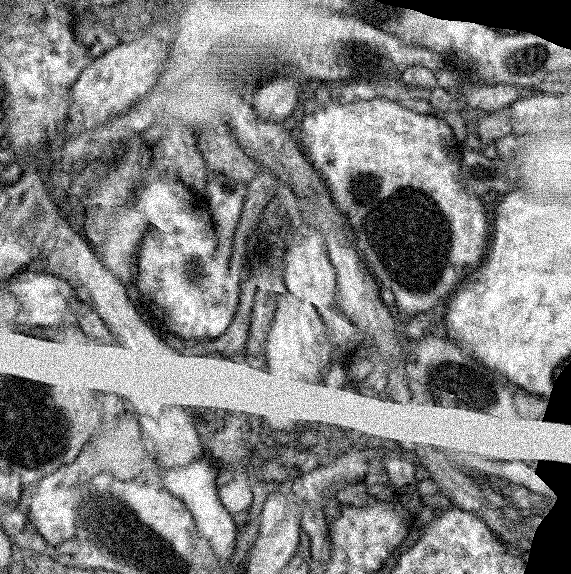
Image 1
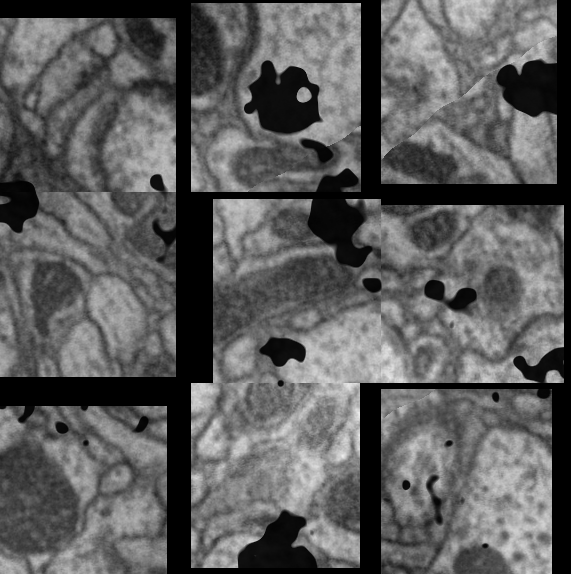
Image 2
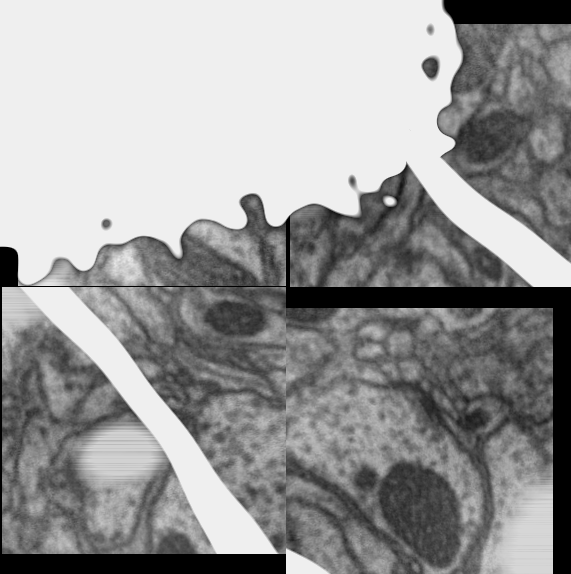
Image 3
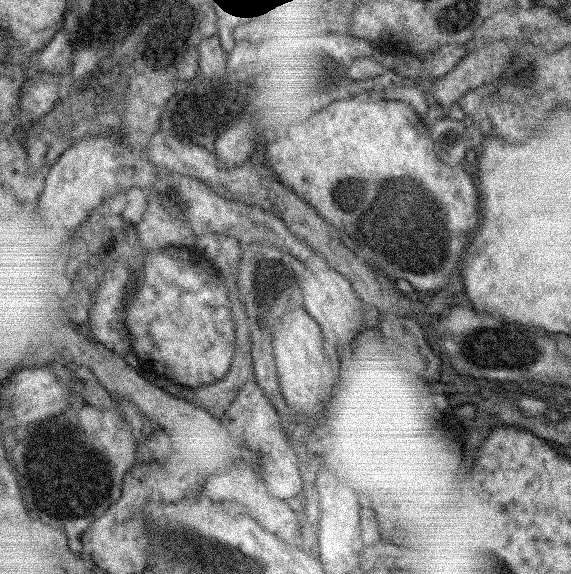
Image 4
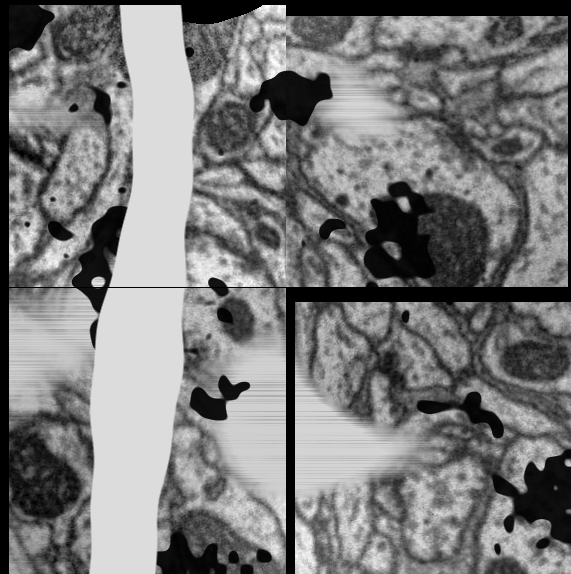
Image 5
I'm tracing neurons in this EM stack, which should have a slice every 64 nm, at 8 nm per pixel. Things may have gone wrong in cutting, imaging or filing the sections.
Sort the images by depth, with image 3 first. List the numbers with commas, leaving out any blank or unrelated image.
3, 5, 1, 4, 2

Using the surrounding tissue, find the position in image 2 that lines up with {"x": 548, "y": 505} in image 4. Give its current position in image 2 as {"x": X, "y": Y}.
{"x": 543, "y": 501}

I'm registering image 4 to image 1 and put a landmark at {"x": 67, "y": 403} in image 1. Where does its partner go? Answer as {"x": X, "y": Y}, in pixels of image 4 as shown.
{"x": 95, "y": 444}

